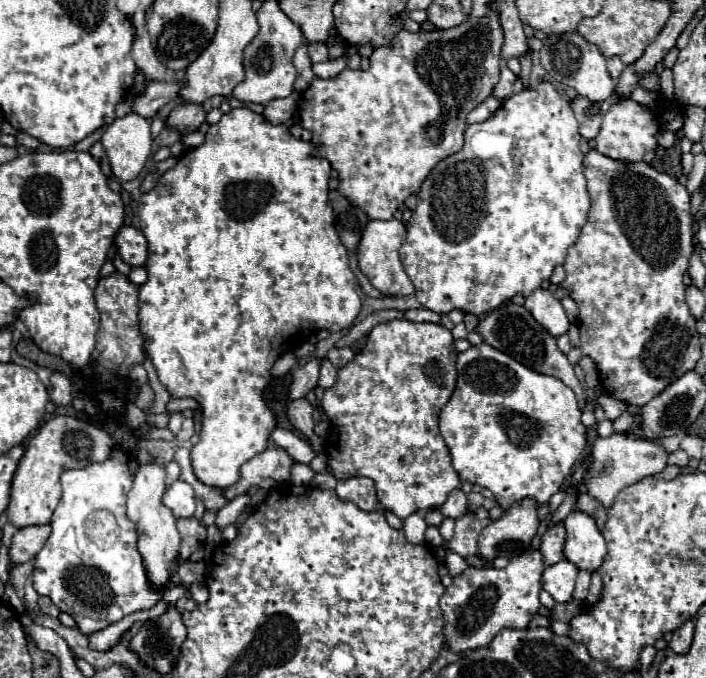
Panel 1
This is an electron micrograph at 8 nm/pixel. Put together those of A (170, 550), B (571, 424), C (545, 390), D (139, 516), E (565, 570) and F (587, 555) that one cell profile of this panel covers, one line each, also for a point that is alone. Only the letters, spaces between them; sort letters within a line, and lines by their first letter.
A D
B C
E
F

